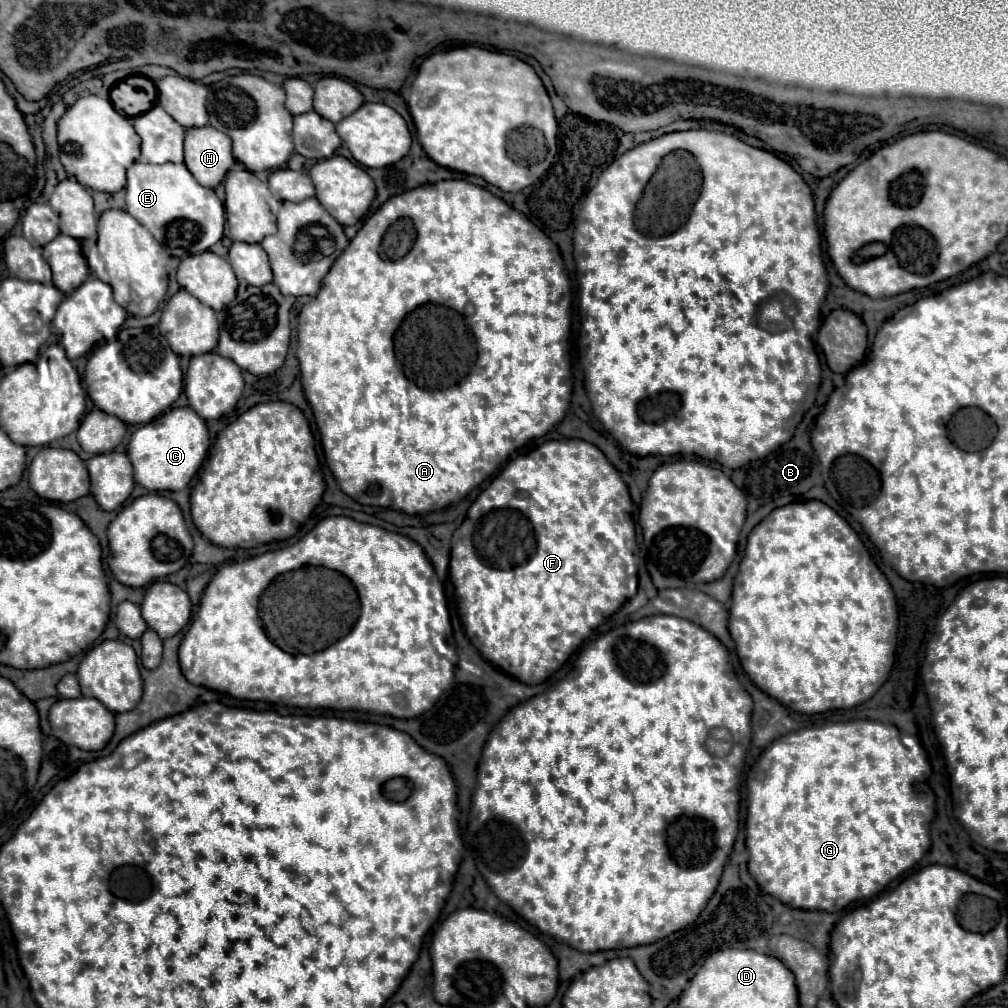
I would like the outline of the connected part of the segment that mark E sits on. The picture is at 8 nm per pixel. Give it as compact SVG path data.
M136 161L128 169L126 211L144 225L170 255L178 259L208 251L222 239L226 221L224 203L216 197L214 189L202 187L184 163L148 165Z

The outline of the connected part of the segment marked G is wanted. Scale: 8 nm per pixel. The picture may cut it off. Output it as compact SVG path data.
M858 719L823 724L792 731L776 739L760 757L756 767L748 777L748 817L746 817L746 847L750 853L748 871L762 887L764 893L780 899L782 903L796 909L816 909L816 911L840 911L852 901L868 899L882 893L898 875L914 867L922 855L930 849L930 823L934 819L934 793L928 785L931 765L918 737L900 733L894 725L880 721Z

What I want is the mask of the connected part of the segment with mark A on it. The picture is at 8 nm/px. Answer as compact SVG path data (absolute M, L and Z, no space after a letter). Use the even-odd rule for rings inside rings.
M450 179L450 181L420 185L396 197L390 197L374 215L366 219L362 229L344 249L342 257L338 257L338 261L334 261L334 265L330 267L330 273L324 277L318 295L302 307L298 317L300 325L298 325L296 357L300 361L302 389L314 411L314 419L322 435L326 463L332 475L336 477L336 481L340 483L340 489L362 505L388 507L410 515L444 509L452 503L462 501L470 493L470 489L480 485L480 479L486 481L492 473L496 473L500 465L508 461L508 455L524 447L528 439L544 437L556 423L562 421L572 397L572 379L568 379L570 365L566 353L568 331L570 331L570 319L566 313L568 309L570 309L570 283L564 273L564 261L560 257L558 247L522 213L512 209L502 199L494 197L488 189L468 183L464 179Z

